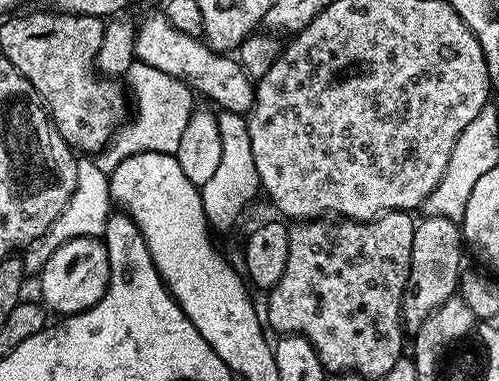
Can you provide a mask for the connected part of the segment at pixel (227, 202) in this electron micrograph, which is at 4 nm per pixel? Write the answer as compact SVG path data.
M221 110L217 114L219 135L222 136L222 159L214 175L200 187L203 211L213 228L230 226L245 209L246 205L259 194L260 180L254 167L253 151L250 148L247 120L238 113Z

